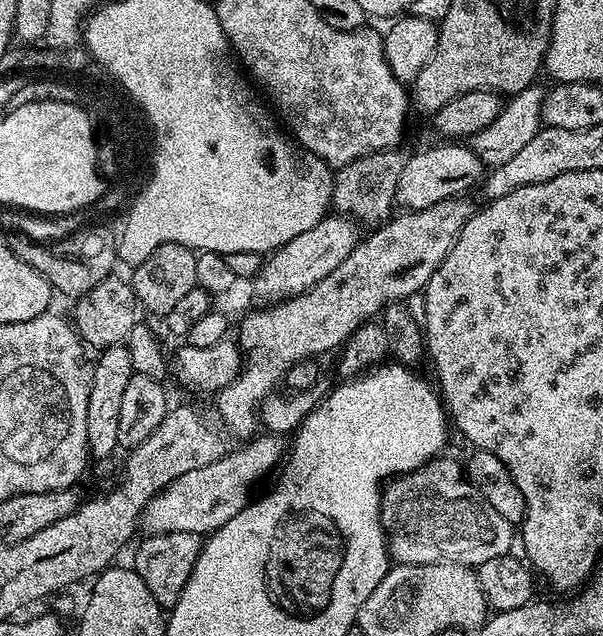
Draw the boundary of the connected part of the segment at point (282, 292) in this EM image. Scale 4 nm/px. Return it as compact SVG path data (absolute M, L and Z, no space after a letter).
M338 214L324 216L317 226L313 226L313 230L297 234L297 238L285 242L264 259L259 273L253 277L255 292L263 299L260 301L278 302L307 292L314 284L321 282L321 278L329 278L329 274L333 274L333 270L337 270L349 254L353 254L360 239L361 228L356 221Z

